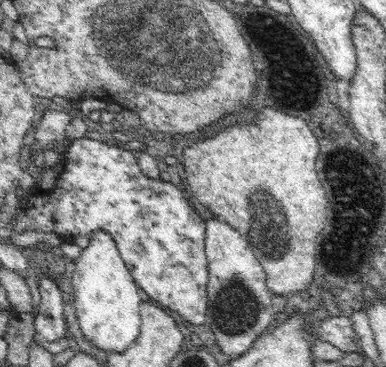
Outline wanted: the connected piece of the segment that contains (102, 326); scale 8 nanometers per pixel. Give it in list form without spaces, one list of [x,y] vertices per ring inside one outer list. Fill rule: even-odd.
[[[94,231],[88,247],[83,249],[73,267],[76,267],[72,273],[74,307],[86,339],[104,351],[126,351],[140,333],[140,304],[144,301],[138,284],[130,276],[130,269],[122,260],[120,247],[107,231]]]

